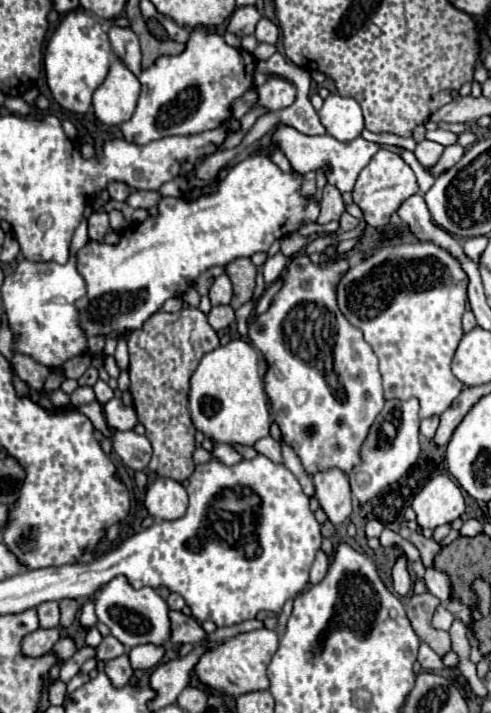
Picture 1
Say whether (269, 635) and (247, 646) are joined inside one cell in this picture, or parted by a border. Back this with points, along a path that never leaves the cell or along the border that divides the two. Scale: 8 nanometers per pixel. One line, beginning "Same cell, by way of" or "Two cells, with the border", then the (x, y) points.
Same cell, by way of (264, 635)

